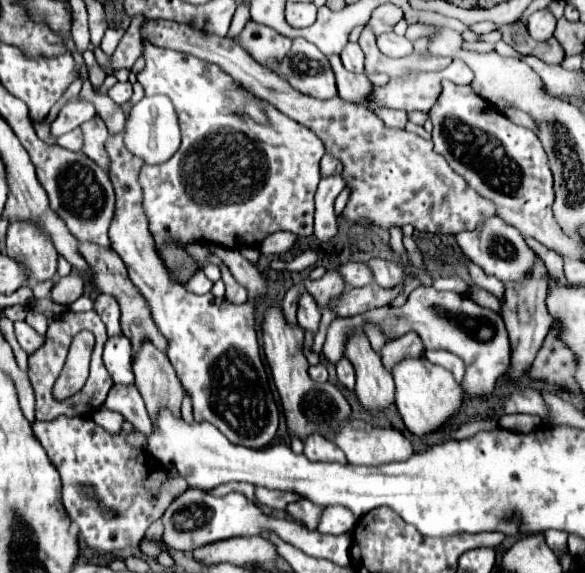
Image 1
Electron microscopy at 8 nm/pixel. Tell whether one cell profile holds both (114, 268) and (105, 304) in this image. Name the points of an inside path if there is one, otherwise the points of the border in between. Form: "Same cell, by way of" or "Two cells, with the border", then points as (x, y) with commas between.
Two cells, with the border (99, 292), (112, 295), (112, 297), (116, 298), (116, 301), (118, 302), (121, 311), (120, 323), (123, 336)

